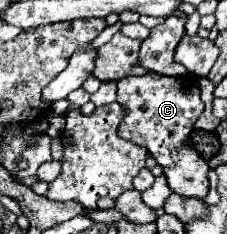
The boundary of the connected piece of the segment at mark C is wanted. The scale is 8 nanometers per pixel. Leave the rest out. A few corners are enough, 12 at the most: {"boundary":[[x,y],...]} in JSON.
{"boundary":[[196,77],[118,81],[118,135],[150,151],[168,185],[206,197],[188,143],[204,111]]}

